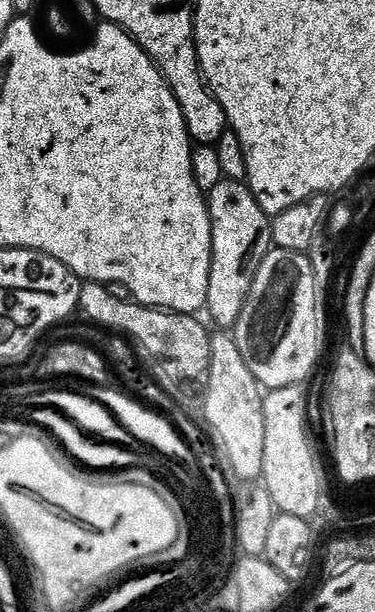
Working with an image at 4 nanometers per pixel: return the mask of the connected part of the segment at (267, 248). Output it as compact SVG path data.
M225 180L209 191L206 199L211 212L211 267L205 314L219 328L233 328L242 314L258 269L273 249L272 219L257 204L251 187L242 182Z

